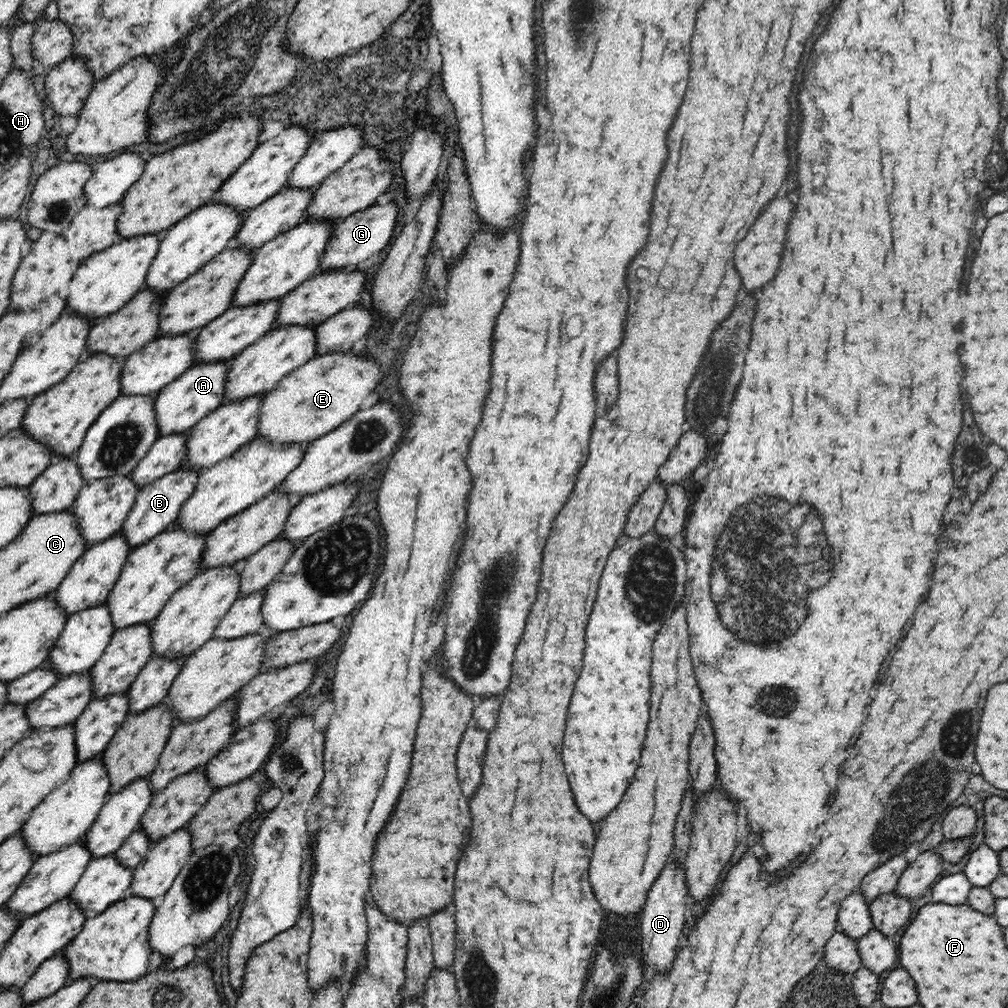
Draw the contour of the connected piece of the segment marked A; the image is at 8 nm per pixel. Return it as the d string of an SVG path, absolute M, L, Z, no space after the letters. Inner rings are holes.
M231 360L196 361L183 376L176 378L157 394L156 415L158 415L159 434L178 434L192 430L200 419L208 416L225 404L227 381L231 372Z

